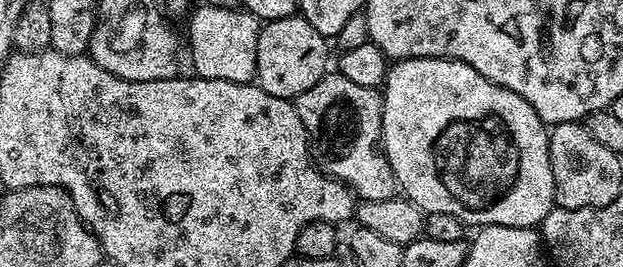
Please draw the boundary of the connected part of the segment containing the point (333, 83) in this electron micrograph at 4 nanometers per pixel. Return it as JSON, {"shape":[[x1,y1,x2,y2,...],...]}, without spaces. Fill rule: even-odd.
{"shape":[[327,73,295,100,299,121,303,121,303,129,309,134,309,154,317,170,345,183,361,201,383,201,399,191,381,145,381,97,376,87,355,85,347,77]]}

